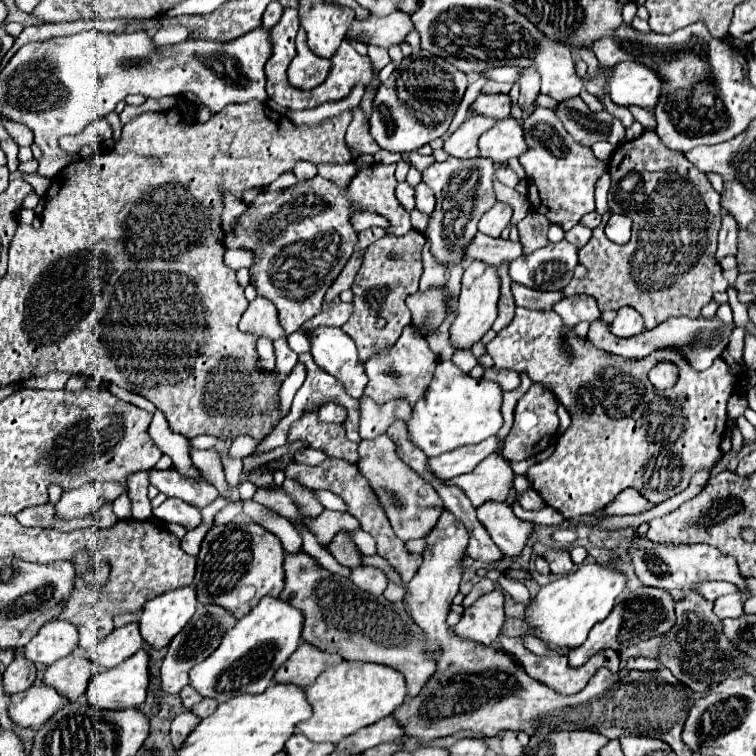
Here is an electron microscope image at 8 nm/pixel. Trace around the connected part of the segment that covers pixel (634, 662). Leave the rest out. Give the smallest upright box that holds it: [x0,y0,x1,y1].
[626,658,662,670]

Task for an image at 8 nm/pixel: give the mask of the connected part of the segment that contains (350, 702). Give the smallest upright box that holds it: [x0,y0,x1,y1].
[296,662,406,744]

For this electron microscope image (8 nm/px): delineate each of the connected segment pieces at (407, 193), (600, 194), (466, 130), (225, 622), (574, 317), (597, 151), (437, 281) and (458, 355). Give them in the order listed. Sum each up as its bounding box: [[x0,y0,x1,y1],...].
[[396,182,416,212],[596,174,610,214],[444,112,498,158],[160,604,236,694],[552,294,600,328],[592,144,614,162],[420,244,446,292],[452,352,478,372]]

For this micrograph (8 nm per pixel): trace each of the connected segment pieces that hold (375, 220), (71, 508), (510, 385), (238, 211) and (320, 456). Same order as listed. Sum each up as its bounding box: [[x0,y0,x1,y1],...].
[[352,212,390,232],[56,486,106,520],[484,368,520,390],[222,194,246,234],[294,448,328,466]]

